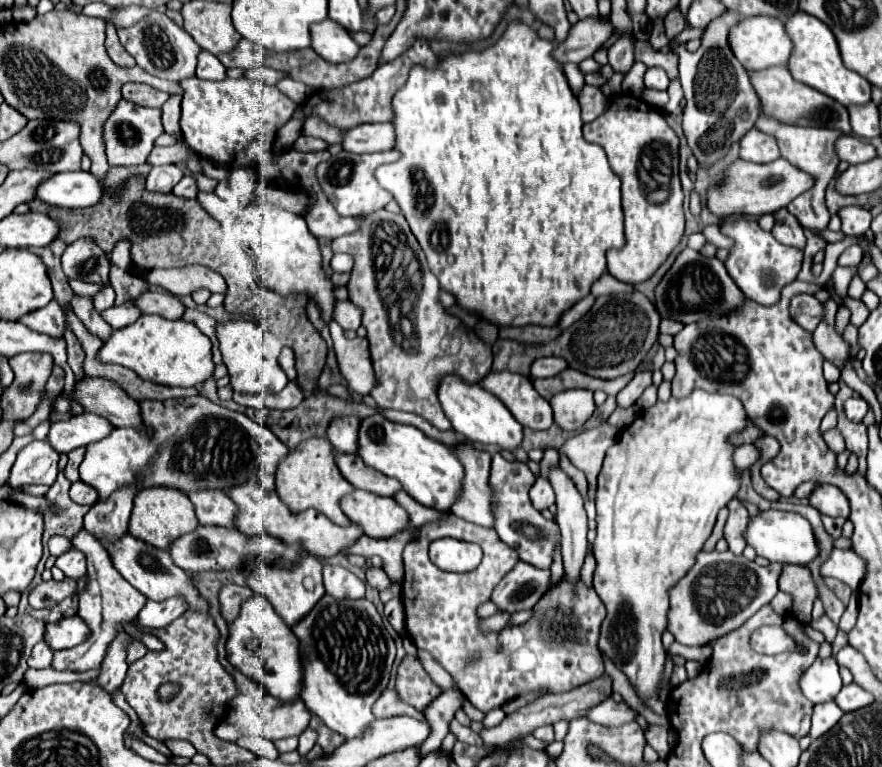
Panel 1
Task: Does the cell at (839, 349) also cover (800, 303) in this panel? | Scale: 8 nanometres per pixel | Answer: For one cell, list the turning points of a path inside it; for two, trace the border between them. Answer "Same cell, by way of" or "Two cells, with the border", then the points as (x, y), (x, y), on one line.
Two cells, with the border (812, 333), (817, 329), (817, 326), (820, 324), (823, 315), (822, 303)

